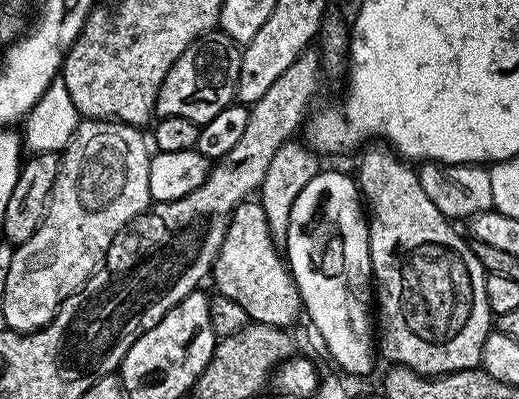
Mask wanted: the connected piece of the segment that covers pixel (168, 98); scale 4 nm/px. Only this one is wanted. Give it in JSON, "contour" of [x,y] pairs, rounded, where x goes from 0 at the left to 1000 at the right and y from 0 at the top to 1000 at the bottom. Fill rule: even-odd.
{"contour":[[[414,75],[383,90],[382,98],[366,108],[362,125],[355,125],[355,135],[347,135],[347,145],[339,145],[331,175],[324,175],[297,258],[299,283],[306,293],[337,288],[362,296],[364,303],[383,316],[408,306],[408,296],[416,296],[416,286],[424,286],[424,276],[432,276],[439,263],[453,258],[459,198],[462,195],[464,143],[466,120],[453,100],[439,95],[434,80]]]}

